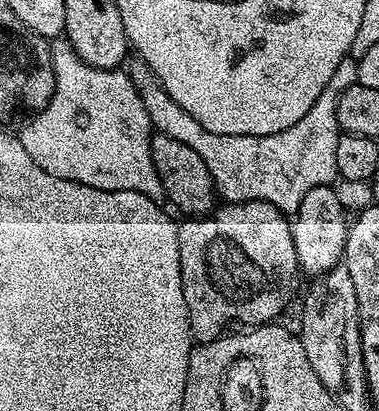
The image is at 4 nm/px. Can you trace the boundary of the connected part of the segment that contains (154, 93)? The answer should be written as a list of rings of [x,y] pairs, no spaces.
[[[136,55],[130,56],[128,60],[124,62],[123,69],[124,72],[128,73],[129,78],[131,79],[131,83],[135,87],[137,94],[141,99],[143,99],[143,107],[149,116],[150,126],[152,126],[152,128],[156,130],[160,136],[175,139],[179,143],[183,143],[189,147],[191,151],[195,151],[195,155],[199,155],[199,159],[201,159],[207,167],[207,171],[213,180],[214,186],[216,186],[216,188],[219,190],[220,196],[221,193],[223,196],[225,196],[224,200],[226,202],[232,203],[234,201],[266,201],[275,207],[279,207],[282,213],[286,215],[293,215],[296,214],[299,203],[303,203],[303,195],[307,195],[307,191],[311,191],[315,187],[323,187],[324,185],[332,186],[334,182],[338,180],[337,164],[335,163],[335,147],[339,147],[339,139],[341,138],[342,132],[339,126],[337,126],[337,99],[343,89],[357,84],[356,60],[346,59],[339,63],[339,67],[335,67],[335,75],[331,75],[331,79],[323,87],[323,91],[319,97],[315,99],[315,103],[311,103],[311,109],[307,111],[305,115],[303,115],[303,119],[299,119],[299,123],[295,123],[295,127],[287,127],[287,131],[279,131],[275,135],[263,135],[262,137],[256,137],[255,135],[219,135],[218,133],[207,131],[195,119],[191,119],[191,115],[187,115],[183,111],[183,107],[179,107],[179,103],[175,103],[175,99],[171,99],[171,95],[167,95],[167,91],[159,83],[159,79],[153,75],[151,67],[147,67],[147,63],[141,57]]]

